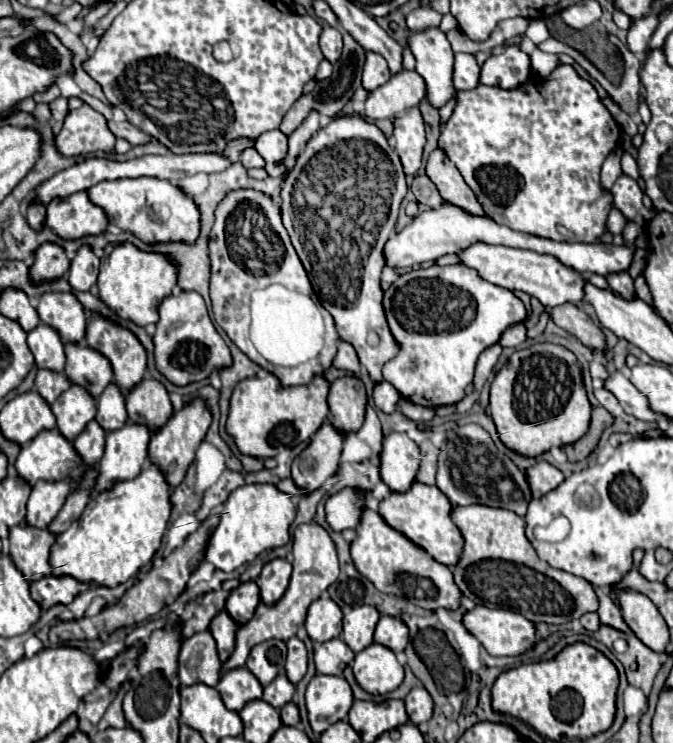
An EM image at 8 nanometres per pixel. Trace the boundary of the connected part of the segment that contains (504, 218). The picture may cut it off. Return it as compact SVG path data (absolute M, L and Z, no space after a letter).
M558 64L548 78L530 76L530 80L526 84L520 84L514 90L504 90L504 88L498 88L498 86L478 84L472 90L458 90L454 98L456 98L456 106L454 106L454 112L452 112L450 120L442 128L442 134L438 138L438 148L442 148L446 152L446 156L450 156L454 166L460 170L462 178L466 180L466 184L472 188L478 202L482 204L486 216L490 216L496 224L502 224L502 226L508 226L512 230L526 232L526 234L532 234L532 236L544 236L544 238L558 240L558 242L560 240L574 240L574 242L586 242L586 244L588 242L598 242L598 238L606 232L606 216L612 208L612 194L606 194L600 186L600 168L602 168L602 162L606 160L606 156L620 146L622 130L620 130L618 122L612 118L612 114L608 112L608 108L602 104L594 86L588 80L580 78L578 72L572 66Z

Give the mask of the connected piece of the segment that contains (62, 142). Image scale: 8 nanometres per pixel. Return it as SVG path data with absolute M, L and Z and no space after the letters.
M82 104L76 110L68 110L60 138L56 138L56 150L64 158L84 156L96 150L112 156L114 142L116 136L110 132L106 118L88 104Z

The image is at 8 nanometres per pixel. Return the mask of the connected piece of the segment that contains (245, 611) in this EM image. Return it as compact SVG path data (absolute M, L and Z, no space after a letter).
M242 582L238 588L234 588L226 600L226 610L234 618L236 624L246 624L260 602L260 590L256 582Z

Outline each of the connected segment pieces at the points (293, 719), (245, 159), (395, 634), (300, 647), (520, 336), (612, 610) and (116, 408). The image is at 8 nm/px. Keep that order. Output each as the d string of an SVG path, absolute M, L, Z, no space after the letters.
M288 702L282 710L280 710L280 716L282 716L282 722L288 724L288 726L296 726L300 722L300 716L298 716L298 708L294 702Z
M248 148L244 150L244 154L240 156L240 162L242 166L248 170L248 168L264 168L264 158L258 156L258 152L254 148Z
M382 616L380 618L376 632L374 632L376 644L382 644L382 646L386 646L386 648L390 648L392 652L398 654L406 648L408 640L410 640L408 628L400 618L394 618L394 616Z
M296 636L286 642L288 646L288 660L286 660L286 674L292 684L298 684L306 674L306 646Z
M514 324L506 330L506 334L500 338L500 346L518 346L526 340L526 326L524 324Z
M594 588L596 596L598 596L598 616L600 616L600 622L606 624L606 626L612 626L616 630L622 630L622 632L630 632L626 622L622 620L622 614L620 614L620 608L614 604L614 600L610 598L610 588Z
M110 384L102 396L98 398L98 412L96 422L104 428L104 432L112 432L122 428L128 422L126 416L126 402L122 392L118 392L116 384Z

